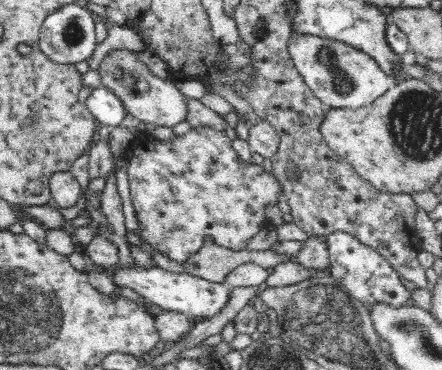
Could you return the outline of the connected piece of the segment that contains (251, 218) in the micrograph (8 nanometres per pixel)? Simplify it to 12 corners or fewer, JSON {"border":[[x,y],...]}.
{"border":[[225,132],[127,158],[142,236],[180,263],[268,222],[281,186]]}

